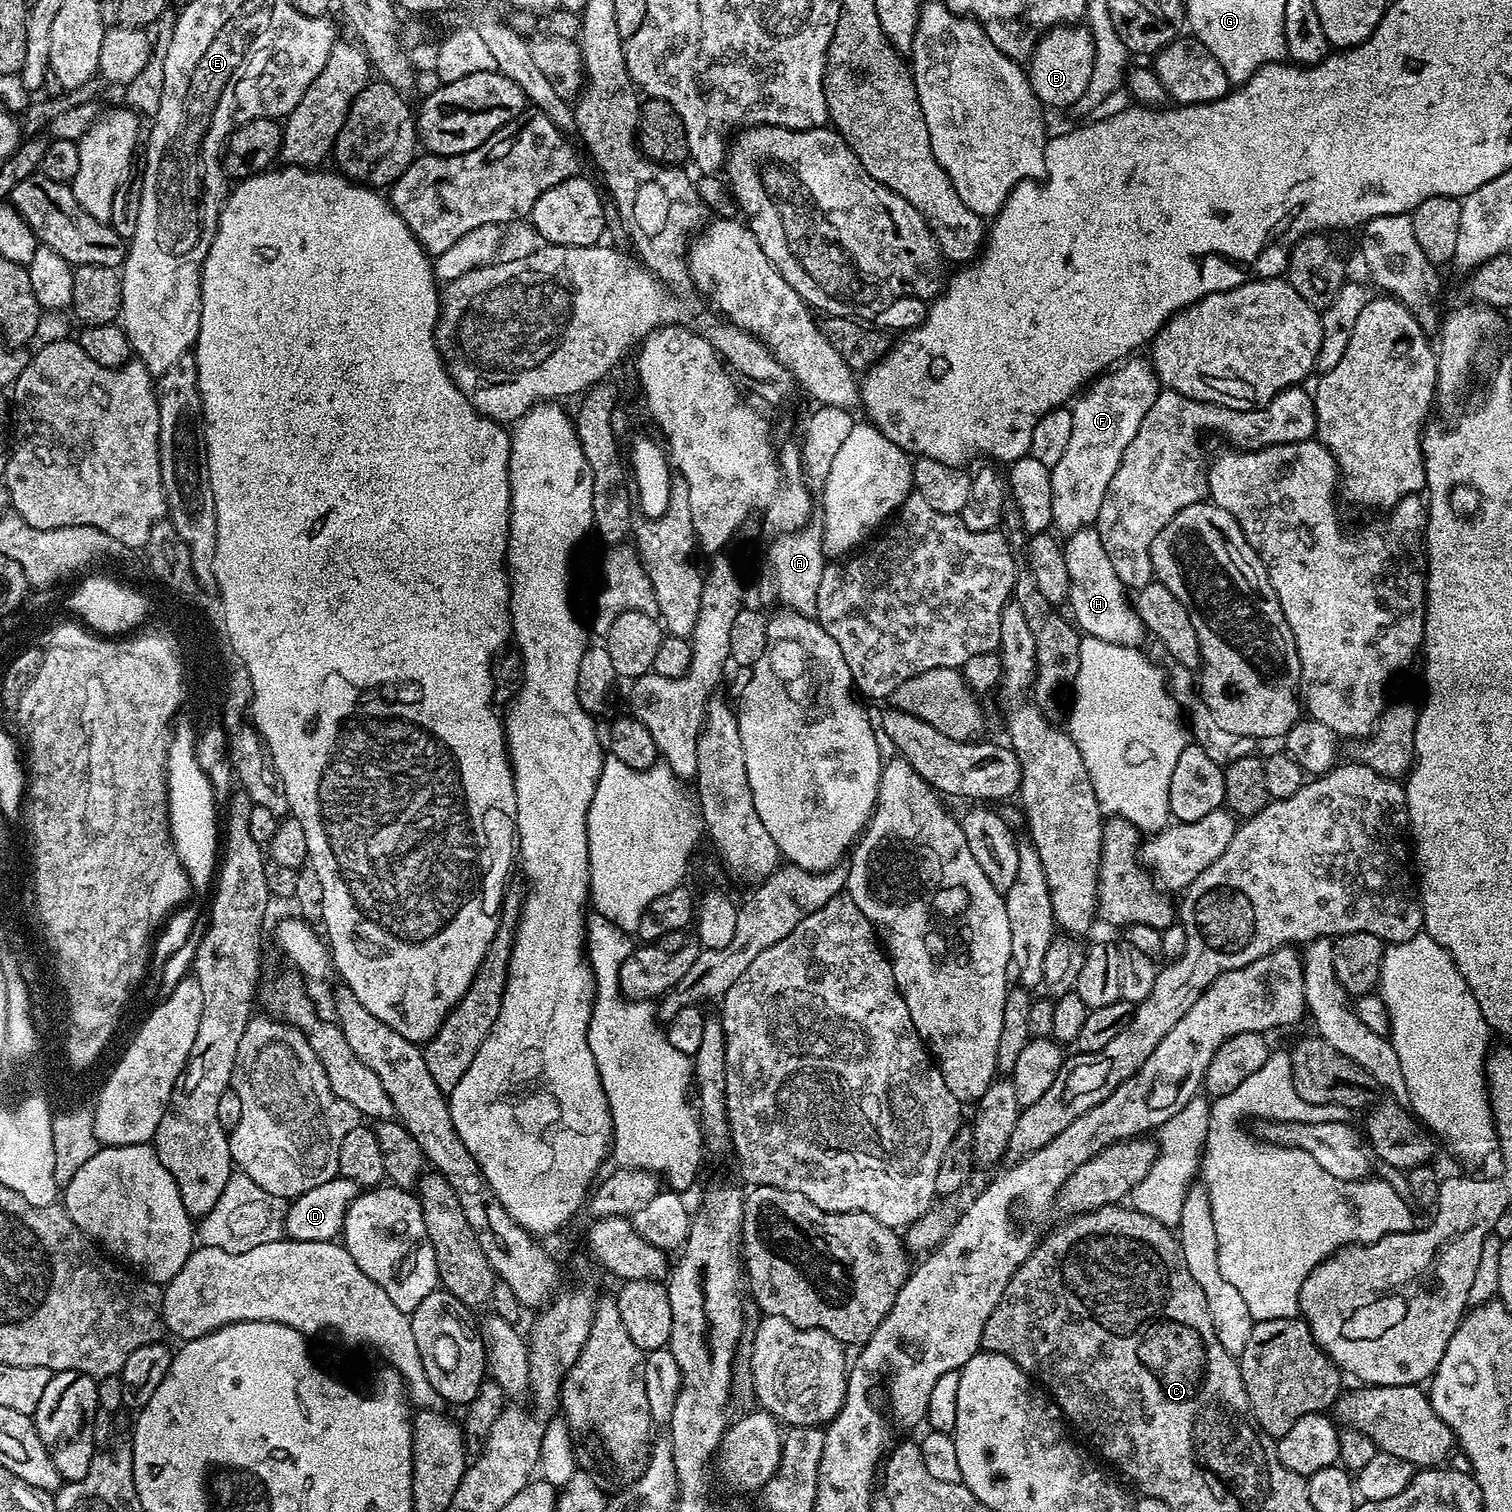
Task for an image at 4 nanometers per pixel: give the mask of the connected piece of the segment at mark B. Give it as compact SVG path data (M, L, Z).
M1079 23L1062 24L1044 33L1027 61L1028 81L1045 109L1071 109L1072 104L1086 94L1086 86L1090 86L1096 43L1092 40L1091 31L1087 27L1080 27L1084 26Z

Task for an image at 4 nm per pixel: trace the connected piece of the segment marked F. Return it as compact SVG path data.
M1140 358L1125 359L1115 370L1101 375L1071 405L1074 431L1070 434L1070 443L1066 445L1066 454L1062 454L1062 459L1051 469L1052 493L1054 494L1052 523L1057 529L1060 527L1064 534L1071 534L1080 528L1095 525L1098 510L1102 510L1102 498L1106 498L1106 490L1122 462L1122 454L1126 454L1126 446L1134 442L1134 434L1138 434L1138 426L1142 426L1146 412L1150 410L1150 406L1154 406L1162 390L1160 377L1152 369L1151 363L1147 359L1136 359Z

